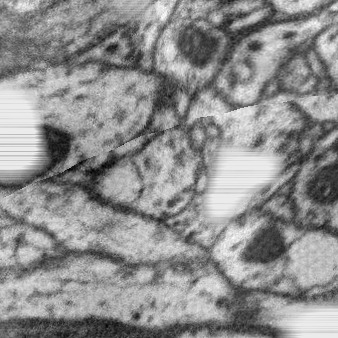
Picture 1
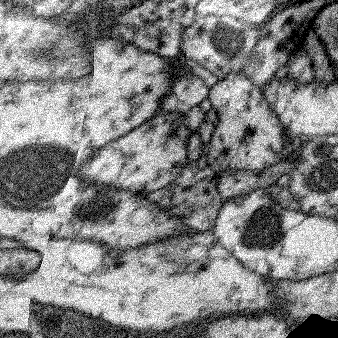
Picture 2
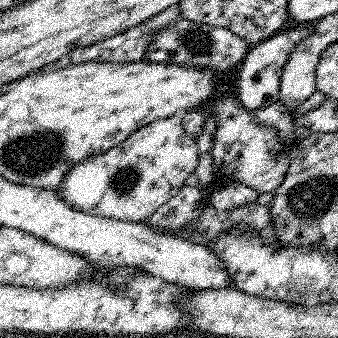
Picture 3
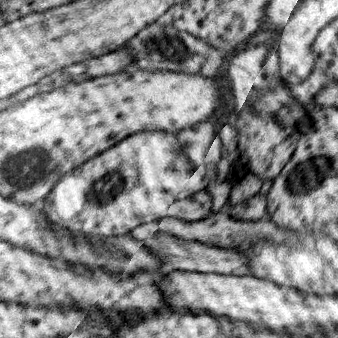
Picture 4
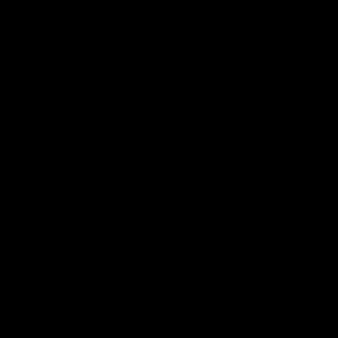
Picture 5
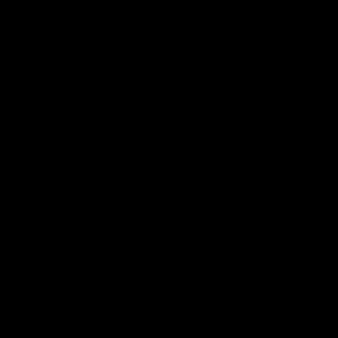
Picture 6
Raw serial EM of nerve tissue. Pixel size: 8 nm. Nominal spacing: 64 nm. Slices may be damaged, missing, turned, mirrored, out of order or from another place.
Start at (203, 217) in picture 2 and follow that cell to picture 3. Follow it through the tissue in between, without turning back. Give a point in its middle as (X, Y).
(183, 209)

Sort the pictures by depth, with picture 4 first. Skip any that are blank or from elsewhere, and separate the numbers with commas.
4, 3, 1, 2

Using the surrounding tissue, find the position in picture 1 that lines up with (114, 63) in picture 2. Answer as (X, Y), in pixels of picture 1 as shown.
(99, 85)

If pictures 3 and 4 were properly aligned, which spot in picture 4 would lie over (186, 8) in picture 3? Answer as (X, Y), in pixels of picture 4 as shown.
(172, 20)

